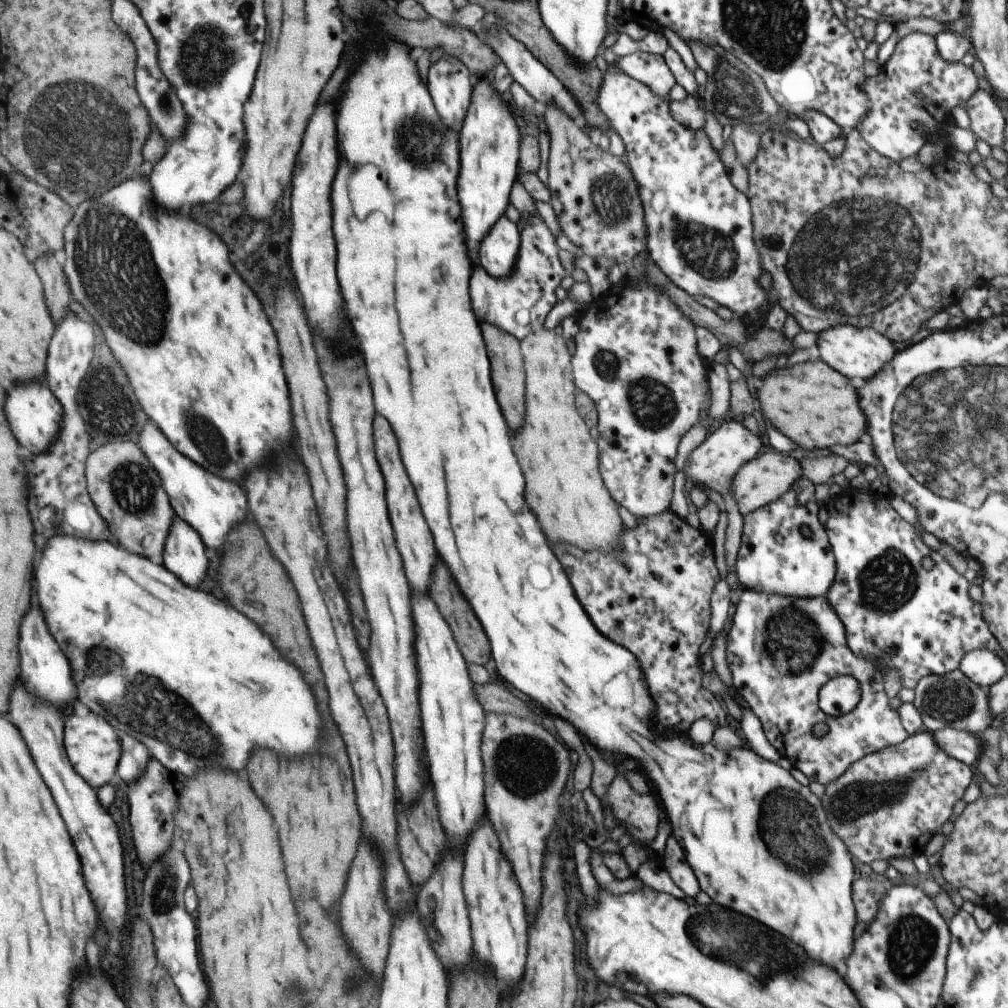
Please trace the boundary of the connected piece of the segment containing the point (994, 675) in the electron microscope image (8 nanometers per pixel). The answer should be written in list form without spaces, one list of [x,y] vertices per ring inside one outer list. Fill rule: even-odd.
[[[975,649],[965,654],[958,669],[977,686],[987,690],[1005,674],[1003,662],[987,649]]]

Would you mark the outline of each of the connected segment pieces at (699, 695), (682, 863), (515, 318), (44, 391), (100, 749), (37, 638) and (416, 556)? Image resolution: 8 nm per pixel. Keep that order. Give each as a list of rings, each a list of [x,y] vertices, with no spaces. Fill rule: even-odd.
[[[664,510],[663,513],[656,514],[653,517],[636,518],[635,528],[624,528],[625,540],[621,541],[622,560],[615,556],[615,553],[607,554],[593,550],[593,552],[583,552],[575,546],[569,546],[569,544],[559,544],[553,548],[559,548],[559,558],[561,558],[561,566],[565,566],[565,570],[569,570],[569,582],[573,582],[573,590],[577,590],[577,598],[581,598],[581,606],[585,606],[585,610],[589,610],[589,618],[593,618],[593,622],[597,622],[597,630],[601,630],[601,634],[605,635],[608,639],[612,639],[614,643],[619,646],[624,646],[631,654],[636,655],[637,662],[640,663],[641,670],[644,671],[644,677],[648,684],[648,691],[652,695],[653,702],[657,702],[657,714],[653,714],[653,724],[657,724],[657,728],[671,728],[673,724],[673,730],[675,732],[687,732],[689,726],[700,720],[700,718],[709,718],[713,723],[713,726],[724,726],[725,713],[723,708],[719,706],[719,702],[713,698],[713,694],[703,690],[701,688],[701,670],[699,670],[699,646],[701,642],[705,640],[707,636],[707,618],[711,611],[711,594],[715,582],[719,581],[719,574],[715,570],[715,564],[713,564],[713,552],[711,552],[711,546],[707,544],[707,536],[704,532],[701,532],[698,528],[692,527],[685,519],[678,517],[671,510]]]
[[[671,834],[666,839],[665,854],[661,857],[661,863],[673,884],[683,892],[684,896],[695,898],[701,891],[695,872],[685,858],[684,850]]]
[[[528,215],[522,221],[519,254],[512,273],[504,277],[493,277],[479,264],[472,268],[469,294],[473,310],[477,310],[477,320],[488,322],[518,340],[527,337],[529,333],[539,332],[547,313],[557,301],[553,290],[566,274],[558,250],[555,237],[541,217]]]
[[[31,381],[27,382],[27,386],[15,384],[9,390],[9,402],[5,404],[5,414],[9,414],[9,422],[17,438],[21,438],[21,444],[27,450],[33,450],[33,454],[41,454],[50,449],[60,433],[63,426],[64,408],[50,387],[43,386],[40,381]]]
[[[89,712],[87,716],[73,713],[64,728],[64,743],[76,771],[94,789],[108,785],[113,780],[113,776],[118,773],[123,746],[119,731],[105,716],[93,712]]]
[[[33,606],[33,610],[29,610],[29,618],[25,618],[25,626],[21,626],[20,634],[21,680],[34,695],[41,697],[42,701],[61,705],[65,710],[65,705],[72,705],[73,701],[79,698],[81,689],[72,675],[72,664],[69,662],[68,655],[61,650],[59,642],[49,632],[43,610],[39,606]]]
[[[377,416],[373,418],[373,438],[377,438],[377,464],[385,480],[385,500],[387,500],[387,512],[393,526],[393,534],[397,534],[397,550],[401,550],[401,558],[405,558],[405,578],[409,578],[409,586],[413,586],[415,592],[425,592],[429,584],[429,574],[435,564],[435,548],[431,532],[421,516],[413,486],[405,474],[405,468],[399,460],[397,442],[395,436],[387,424],[385,418]]]

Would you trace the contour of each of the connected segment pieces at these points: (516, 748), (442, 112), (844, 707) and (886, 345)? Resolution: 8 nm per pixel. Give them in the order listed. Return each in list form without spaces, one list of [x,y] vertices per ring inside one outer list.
[[[486,711],[484,712],[484,725],[481,735],[481,746],[480,746],[480,757],[483,763],[483,784],[485,784],[485,802],[484,806],[487,809],[488,819],[491,821],[493,828],[497,830],[497,834],[501,834],[501,850],[505,850],[505,858],[509,858],[509,862],[513,862],[513,874],[517,878],[517,884],[521,886],[521,890],[525,890],[525,906],[529,906],[529,920],[531,916],[535,914],[537,910],[537,900],[539,900],[539,894],[541,894],[541,858],[543,858],[543,848],[545,848],[545,838],[549,836],[551,828],[553,828],[553,818],[555,818],[555,812],[557,812],[557,798],[561,794],[561,788],[565,786],[565,778],[569,774],[569,757],[570,754],[567,754],[567,750],[549,734],[545,732],[541,726],[533,724],[531,719],[519,718],[515,715],[509,713],[494,713]]]
[[[444,55],[428,66],[425,82],[440,119],[448,127],[460,126],[470,105],[468,67],[460,59]]]
[[[839,676],[828,680],[818,692],[818,707],[827,716],[841,716],[855,708],[859,702],[858,682],[849,676]]]
[[[848,324],[835,325],[831,329],[817,333],[814,352],[816,357],[833,367],[833,370],[840,371],[848,379],[859,378],[859,380],[865,381],[880,372],[883,366],[889,364],[891,358],[896,354],[891,340],[876,329]]]

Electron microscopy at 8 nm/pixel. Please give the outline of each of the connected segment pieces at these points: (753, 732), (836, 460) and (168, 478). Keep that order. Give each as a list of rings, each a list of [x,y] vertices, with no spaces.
[[[741,709],[741,721],[738,722],[740,729],[745,735],[745,741],[749,748],[760,755],[761,759],[769,762],[777,762],[780,754],[771,746],[771,743],[765,738],[760,720],[752,713],[751,710]]]
[[[823,452],[817,458],[803,458],[798,460],[801,466],[801,476],[816,484],[828,484],[829,477],[840,476],[848,462],[840,456],[831,452]]]
[[[149,420],[149,424],[141,433],[139,446],[146,455],[149,454],[150,462],[153,462],[153,466],[161,475],[164,489],[172,500],[176,514],[198,530],[206,546],[221,548],[221,544],[227,542],[225,538],[229,530],[235,528],[245,518],[249,502],[243,488],[237,482],[229,482],[217,474],[211,474],[211,471],[203,468],[200,463],[183,456],[153,420]]]

